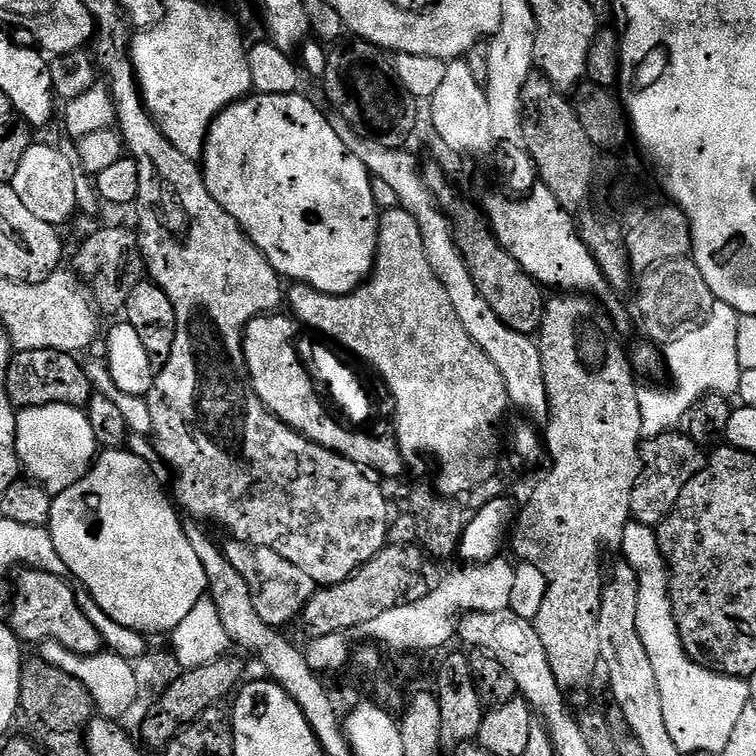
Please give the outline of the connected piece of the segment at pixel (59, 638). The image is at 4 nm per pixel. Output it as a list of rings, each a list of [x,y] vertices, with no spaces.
[[[24,568],[20,574],[14,580],[16,597],[10,617],[10,627],[17,640],[29,640],[32,646],[39,645],[42,640],[54,640],[83,656],[101,651],[100,631],[78,606],[78,598],[69,581],[37,568]]]

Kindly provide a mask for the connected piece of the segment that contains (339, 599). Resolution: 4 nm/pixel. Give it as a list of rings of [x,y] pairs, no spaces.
[[[389,543],[366,566],[362,566],[346,582],[317,587],[310,602],[298,617],[298,624],[304,627],[306,637],[322,638],[326,634],[352,632],[364,622],[398,607],[409,595],[408,587],[416,576],[416,571],[423,566],[426,556],[419,547],[407,548],[404,544]]]

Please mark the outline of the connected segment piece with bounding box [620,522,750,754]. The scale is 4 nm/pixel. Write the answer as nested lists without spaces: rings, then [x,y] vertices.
[[[629,522],[620,548],[624,552],[623,559],[640,579],[638,618],[642,646],[646,646],[650,666],[654,666],[654,678],[658,678],[658,694],[662,694],[662,714],[666,717],[666,730],[670,730],[670,738],[674,738],[674,746],[678,746],[681,754],[723,754],[742,710],[750,706],[747,679],[712,672],[709,668],[695,664],[686,654],[676,625],[674,604],[670,599],[668,569],[656,541],[655,531],[647,524]]]

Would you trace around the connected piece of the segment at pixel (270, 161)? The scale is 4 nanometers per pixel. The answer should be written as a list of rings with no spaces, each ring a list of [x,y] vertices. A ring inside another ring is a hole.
[[[249,94],[222,109],[204,139],[202,171],[214,202],[238,222],[285,281],[309,284],[322,294],[345,296],[372,275],[381,218],[372,193],[372,177],[360,159],[346,150],[342,138],[334,134],[331,119],[324,117],[304,94]]]

